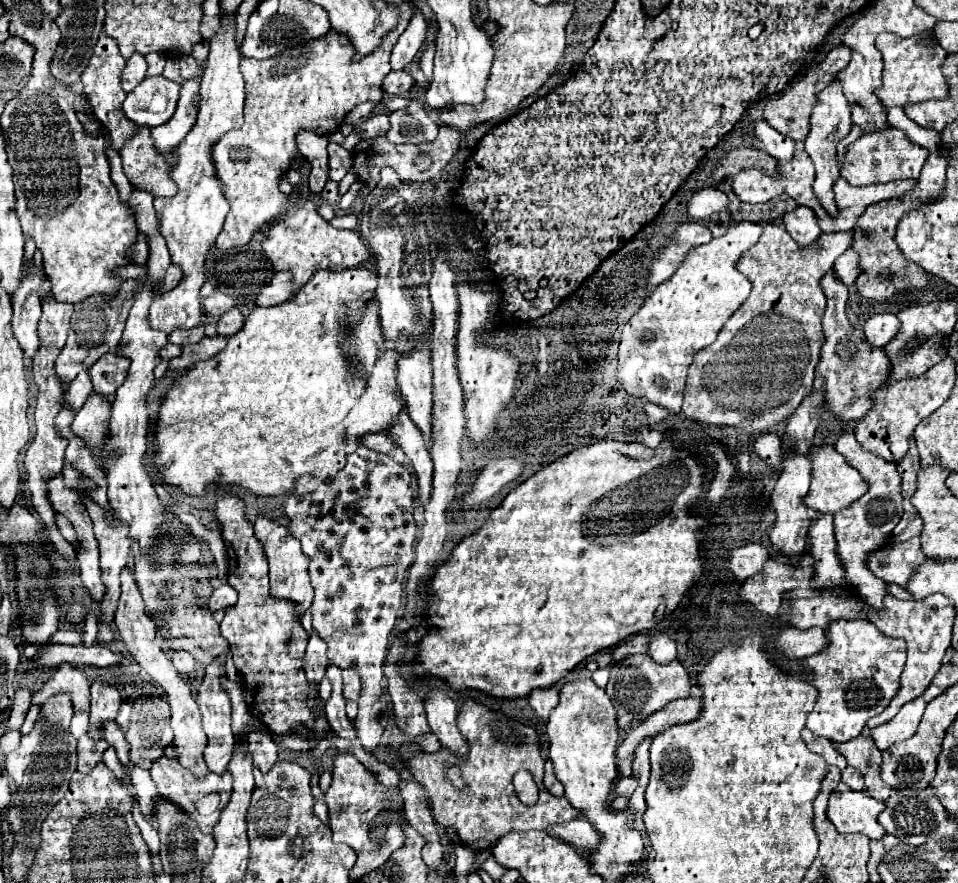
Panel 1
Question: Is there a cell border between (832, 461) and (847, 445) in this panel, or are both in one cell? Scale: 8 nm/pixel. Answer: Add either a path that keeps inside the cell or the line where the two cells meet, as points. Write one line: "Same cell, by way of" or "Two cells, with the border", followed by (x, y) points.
Two cells, with the border (868, 482), (855, 467), (848, 463), (848, 460), (841, 453), (836, 451), (835, 446)

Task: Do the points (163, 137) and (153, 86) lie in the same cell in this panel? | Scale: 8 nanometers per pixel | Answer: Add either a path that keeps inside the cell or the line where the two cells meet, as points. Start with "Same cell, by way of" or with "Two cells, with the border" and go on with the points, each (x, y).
Two cells, with the border (149, 128), (164, 125), (164, 123), (170, 121), (172, 115), (174, 115), (175, 113), (178, 104), (178, 99), (180, 98), (181, 86)

